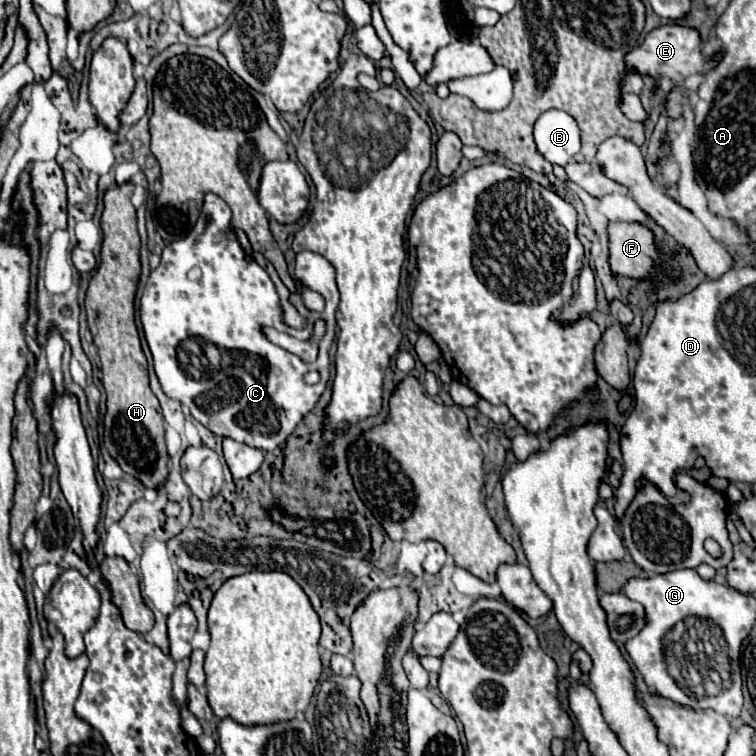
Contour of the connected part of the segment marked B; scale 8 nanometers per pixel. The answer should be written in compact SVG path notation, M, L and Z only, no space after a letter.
M552 108L536 120L534 142L548 162L564 166L580 150L580 126L568 112Z

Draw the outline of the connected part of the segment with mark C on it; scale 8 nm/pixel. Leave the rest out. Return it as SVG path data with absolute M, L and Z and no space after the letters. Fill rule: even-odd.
M208 192L202 220L186 238L170 242L162 252L160 266L150 272L140 300L140 320L164 394L188 406L192 418L214 434L268 452L286 442L326 390L340 292L336 292L336 268L324 256L309 251L296 254L298 283L320 292L326 308L322 312L306 310L300 292L296 292L290 296L290 302L306 316L306 324L300 330L282 324L278 292L266 270L244 254L230 220L232 210L228 204ZM206 216L212 218L208 226ZM316 318L326 320L326 338L314 364L272 344L262 332L264 326L272 326L298 340L310 340ZM212 348L218 350L218 362L212 356ZM312 368L318 368L322 374L316 386L304 382L306 372Z

